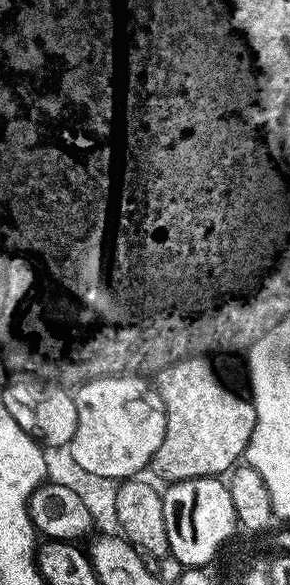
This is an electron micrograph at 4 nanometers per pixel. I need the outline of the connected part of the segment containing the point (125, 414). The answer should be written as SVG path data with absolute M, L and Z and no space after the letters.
M114 376L76 387L77 427L68 447L86 472L118 476L130 470L130 475L137 476L152 463L159 444L163 444L165 405L156 389L145 382L141 376Z

